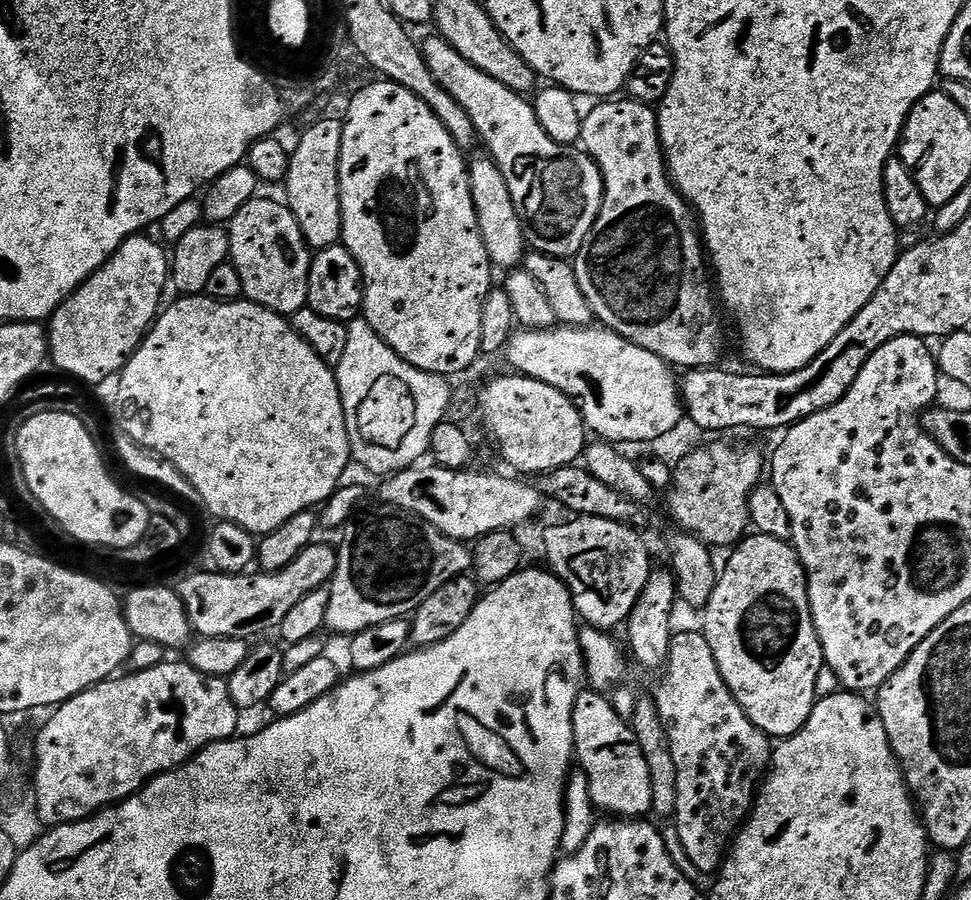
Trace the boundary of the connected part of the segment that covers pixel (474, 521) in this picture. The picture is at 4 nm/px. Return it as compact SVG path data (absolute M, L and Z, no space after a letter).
M413 466L411 468L405 468L403 472L393 472L387 477L388 480L380 488L380 496L385 505L393 508L401 508L406 510L410 514L414 514L418 518L422 518L426 522L430 522L430 526L434 526L442 534L446 534L450 538L459 540L461 542L474 542L479 536L485 536L491 532L502 532L505 530L519 529L519 524L524 524L536 511L540 508L540 500L542 501L542 493L539 487L533 486L532 488L528 484L523 484L520 480L511 480L508 476L491 476L488 472L472 472L473 470L457 470L455 468L441 468L439 466L431 466L432 468L424 468L425 466Z

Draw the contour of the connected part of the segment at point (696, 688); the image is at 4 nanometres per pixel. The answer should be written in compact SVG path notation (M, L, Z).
M677 631L673 635L663 676L664 684L657 686L654 699L658 714L666 726L674 754L674 766L678 770L678 802L674 813L676 832L680 835L685 858L698 871L716 874L751 813L758 789L769 771L774 744L762 729L750 722L744 707L732 696L703 631Z

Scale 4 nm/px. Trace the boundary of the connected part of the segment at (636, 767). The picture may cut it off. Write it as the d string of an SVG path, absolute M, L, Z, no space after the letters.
M585 690L578 694L572 711L574 722L574 742L576 743L575 759L579 767L588 776L590 798L601 813L611 814L616 818L644 818L652 812L652 787L650 786L650 766L638 746L638 738L632 732L631 723L620 717L620 712L607 700L600 690Z

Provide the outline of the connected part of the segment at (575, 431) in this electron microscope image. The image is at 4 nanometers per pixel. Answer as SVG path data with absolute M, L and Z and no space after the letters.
M511 375L500 376L497 380L489 379L480 390L479 415L482 418L484 416L489 434L496 439L496 448L500 451L501 458L520 472L536 472L535 474L547 474L575 465L583 457L586 447L586 429L576 401L546 382L531 380L529 376Z

